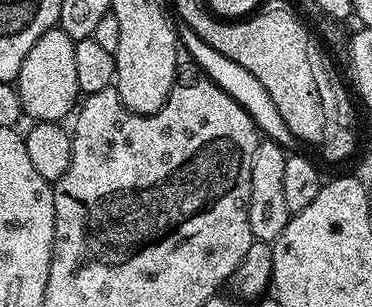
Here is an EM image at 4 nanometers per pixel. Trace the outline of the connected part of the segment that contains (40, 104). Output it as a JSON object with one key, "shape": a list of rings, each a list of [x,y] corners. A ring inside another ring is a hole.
{"shape":[[[56,27],[45,31],[45,35],[41,35],[37,43],[33,43],[29,55],[25,55],[25,63],[21,63],[21,71],[17,78],[17,88],[23,112],[28,118],[31,116],[32,122],[62,122],[63,117],[72,116],[81,97],[73,60],[74,46],[75,42],[71,40],[71,37],[65,35],[63,29]]]}

